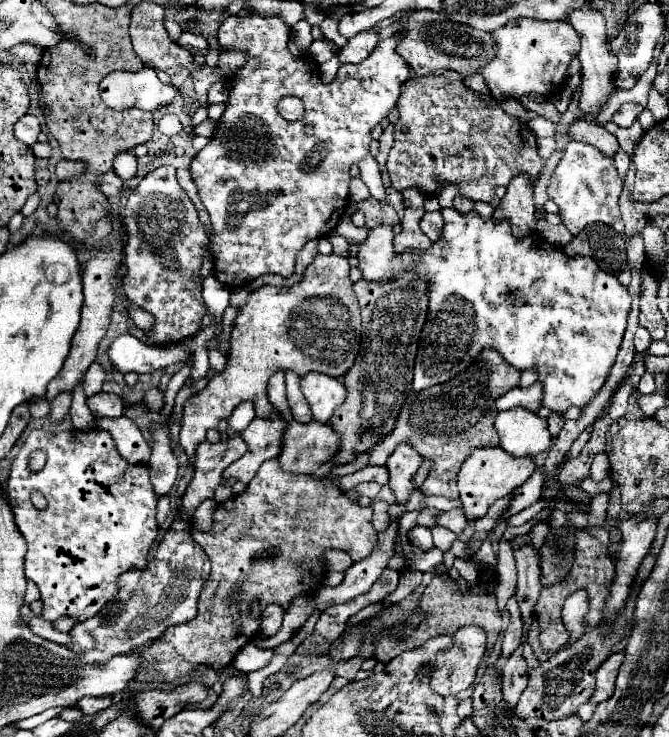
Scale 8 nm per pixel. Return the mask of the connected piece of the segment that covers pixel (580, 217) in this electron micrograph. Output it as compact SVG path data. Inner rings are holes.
M567 143L567 147L563 149L563 157L547 187L547 195L549 199L557 201L563 225L573 235L577 235L587 223L595 223L595 221L609 223L609 227L613 227L617 233L623 233L623 219L621 219L619 203L617 203L621 189L623 189L623 181L617 175L613 159L605 157L593 145Z

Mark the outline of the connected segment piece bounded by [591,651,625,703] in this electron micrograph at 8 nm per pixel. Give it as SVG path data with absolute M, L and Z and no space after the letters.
M619 651L619 653L613 653L595 673L597 677L597 687L595 687L595 693L591 697L593 703L601 703L605 699L609 699L613 695L613 689L615 689L615 679L617 679L617 671L621 667L625 659L625 653Z

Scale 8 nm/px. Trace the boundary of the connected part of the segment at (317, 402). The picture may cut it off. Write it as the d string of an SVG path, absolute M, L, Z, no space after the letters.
M307 373L301 377L301 391L313 411L313 419L329 423L333 411L345 403L347 391L345 385L323 373Z

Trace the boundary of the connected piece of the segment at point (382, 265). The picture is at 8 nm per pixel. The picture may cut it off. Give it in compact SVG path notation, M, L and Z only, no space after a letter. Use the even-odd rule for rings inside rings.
M445 207L441 213L445 225L439 241L425 251L407 249L395 253L393 227L377 225L369 231L369 237L357 253L357 267L369 283L387 283L401 273L409 273L427 285L429 315L419 337L413 389L427 389L441 379L453 379L463 373L483 349L497 349L515 369L533 369L537 373L537 381L543 385L543 407L565 413L571 405L587 405L603 387L619 353L631 309L627 287L623 287L615 275L601 271L593 259L581 255L569 257L537 233L535 237L515 237L507 219L485 221L475 211L459 213L453 207Z

